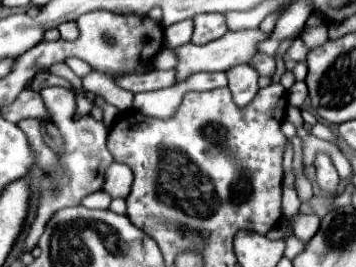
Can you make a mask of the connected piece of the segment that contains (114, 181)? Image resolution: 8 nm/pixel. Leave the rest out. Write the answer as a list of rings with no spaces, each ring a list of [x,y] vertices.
[[[111,163],[109,169],[105,171],[105,181],[103,181],[103,191],[111,195],[111,199],[125,199],[131,191],[131,169],[121,163]]]

